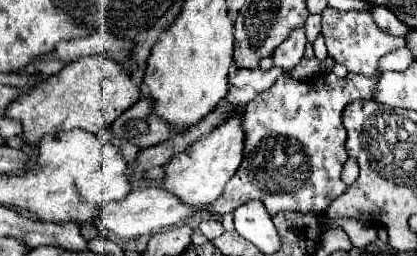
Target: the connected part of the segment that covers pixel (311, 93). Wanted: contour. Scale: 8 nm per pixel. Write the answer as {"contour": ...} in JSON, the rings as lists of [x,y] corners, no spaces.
{"contour":[[[326,74],[318,76],[316,82],[300,82],[280,76],[246,106],[242,124],[246,132],[242,166],[236,170],[234,178],[230,178],[218,202],[204,210],[226,214],[234,212],[240,204],[260,200],[270,214],[280,210],[326,212],[332,198],[346,190],[346,184],[340,180],[340,170],[348,160],[344,150],[346,130],[342,126],[342,110],[354,100],[370,98],[376,78],[376,74],[374,78],[362,74],[338,78]]]}

